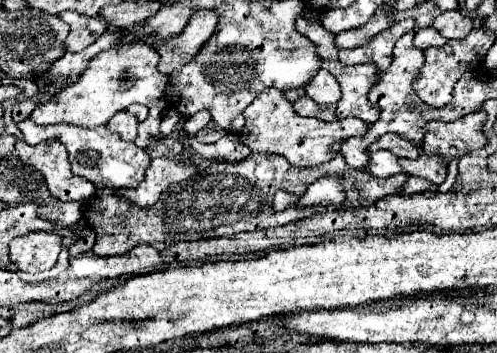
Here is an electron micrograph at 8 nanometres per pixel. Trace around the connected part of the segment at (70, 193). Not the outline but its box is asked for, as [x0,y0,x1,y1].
[16,129,94,201]

